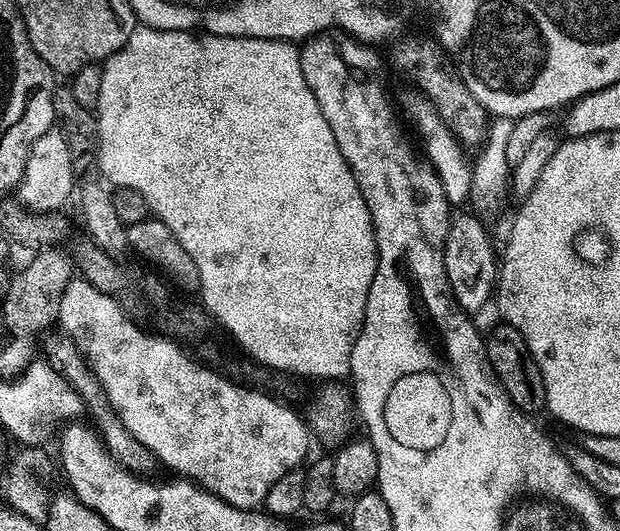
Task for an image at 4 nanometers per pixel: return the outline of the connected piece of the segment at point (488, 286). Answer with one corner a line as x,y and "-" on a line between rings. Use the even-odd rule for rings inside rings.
475,214
460,215
451,220
444,241
444,277
447,290
455,306
469,313
489,306
498,282
498,251
492,248
492,239
484,228
485,220

